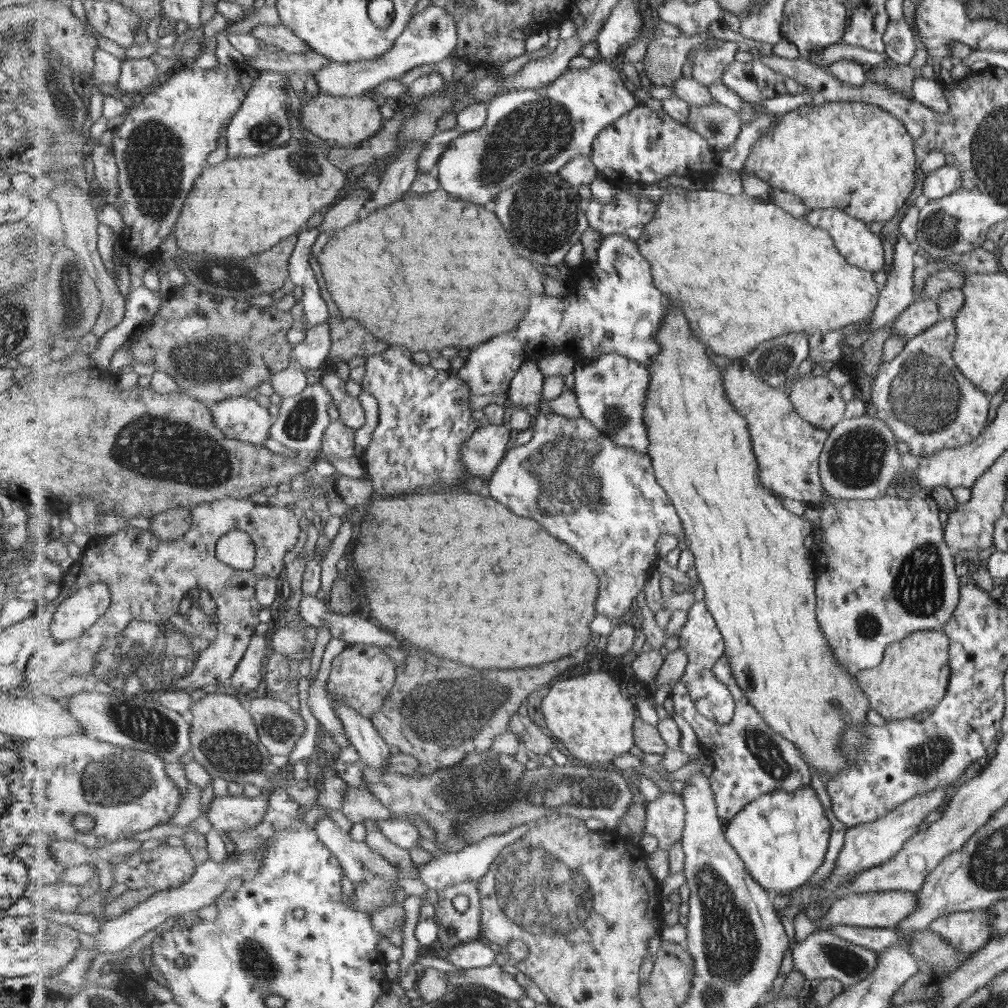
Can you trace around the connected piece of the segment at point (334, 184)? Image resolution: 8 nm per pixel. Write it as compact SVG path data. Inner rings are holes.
M294 137L292 140L287 142L287 145L282 146L281 148L275 148L265 154L261 154L255 157L235 157L232 159L227 158L223 162L217 163L214 167L209 167L208 172L205 172L203 176L199 178L199 181L197 181L195 184L195 188L191 190L191 194L186 198L186 203L182 208L182 214L179 218L178 224L176 225L176 230L174 231L176 244L179 248L178 260L179 256L187 254L187 266L183 266L183 270L179 268L179 265L176 268L182 272L188 286L193 286L204 294L224 296L226 298L228 294L226 292L225 286L222 284L215 283L214 285L210 285L207 283L203 279L203 276L200 275L202 273L197 271L199 267L207 268L208 261L218 263L233 262L235 266L239 267L241 264L240 262L234 262L236 259L239 260L249 256L257 256L270 251L273 247L277 246L277 244L281 243L282 240L285 240L290 235L296 234L296 232L300 232L302 227L307 224L307 220L309 220L313 214L326 211L334 204L337 204L342 193L351 183L351 180L352 176L349 174L349 172L343 172L343 170L339 170L337 166L333 166L333 164L327 160L326 154L321 152L319 148L315 148L314 145L304 139L295 140Z

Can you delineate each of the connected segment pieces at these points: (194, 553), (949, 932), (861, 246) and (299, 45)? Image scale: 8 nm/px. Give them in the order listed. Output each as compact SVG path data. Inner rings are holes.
M226 497L221 499L221 504L219 500L213 502L201 503L200 505L192 508L193 524L191 524L189 531L187 531L181 538L177 540L159 540L155 534L151 533L151 530L127 530L125 532L119 531L112 535L107 536L94 536L92 537L87 546L83 549L83 552L76 554L77 560L74 564L66 571L66 575L63 580L63 589L61 590L61 596L57 600L53 601L53 606L58 607L63 604L67 598L71 598L71 595L76 593L79 589L85 588L95 582L103 582L109 586L112 592L112 603L108 608L108 611L101 617L101 619L92 626L91 630L87 630L83 638L79 640L73 639L73 646L79 648L79 654L81 656L87 656L85 660L91 662L89 666L87 664L81 664L83 670L89 670L89 672L95 671L99 674L100 678L107 680L108 684L114 686L116 692L130 695L143 695L146 696L151 702L159 701L159 698L164 695L168 690L194 690L202 689L207 691L212 691L214 687L222 686L227 684L227 680L232 679L234 673L237 671L239 664L243 661L249 646L251 645L253 636L257 632L257 626L261 624L259 620L259 612L263 610L264 605L259 602L258 596L255 595L257 592L257 582L261 578L275 578L280 579L284 574L285 568L285 556L289 550L295 548L299 536L301 536L301 528L299 528L299 520L297 516L293 513L292 506L276 507L276 506L257 506L255 503L249 501L248 498L236 499L235 497ZM229 531L245 531L251 535L253 542L256 546L256 556L255 564L251 570L239 570L221 562L216 556L216 546L219 539L225 536Z
M979 909L968 912L955 912L940 916L929 924L935 936L949 944L959 954L975 952L980 949L991 936L991 917L988 910Z
M839 208L813 209L805 219L816 227L827 229L849 263L871 272L881 270L882 239L879 234L871 232L866 221Z
M282 22L275 26L269 24L258 24L252 30L251 34L264 44L272 44L283 51L290 53L303 53L313 50L303 38L299 38L293 30L287 28Z

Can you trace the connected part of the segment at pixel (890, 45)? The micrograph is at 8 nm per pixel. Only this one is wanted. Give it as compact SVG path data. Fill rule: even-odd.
M888 20L881 38L885 54L897 65L907 65L913 58L915 42L909 25L901 20Z

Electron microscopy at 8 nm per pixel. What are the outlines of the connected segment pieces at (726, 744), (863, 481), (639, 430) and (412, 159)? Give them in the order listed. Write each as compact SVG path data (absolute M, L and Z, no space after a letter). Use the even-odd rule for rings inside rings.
M724 656L715 664L715 676L731 691L736 703L733 720L729 724L717 724L702 718L690 695L677 683L670 698L674 702L675 713L679 713L695 729L704 755L714 761L715 769L711 776L711 787L715 791L718 815L723 820L731 820L750 802L767 793L786 790L793 792L811 782L810 767L795 741L777 733L763 715L751 705L749 698L733 675L730 657Z
M868 413L843 420L830 430L820 458L820 475L830 499L878 499L892 490L901 456L896 450L896 440L889 428Z
M611 352L597 357L588 365L576 366L573 371L573 392L581 416L609 435L617 445L633 447L649 453L650 436L646 426L647 393L651 386L651 370L637 360Z
M417 142L406 143L408 148L400 153L386 168L382 182L374 191L371 202L364 207L364 214L375 213L379 208L389 207L395 202L403 200L403 196L410 191L415 183L415 176L419 174L418 159L423 152L422 145Z

